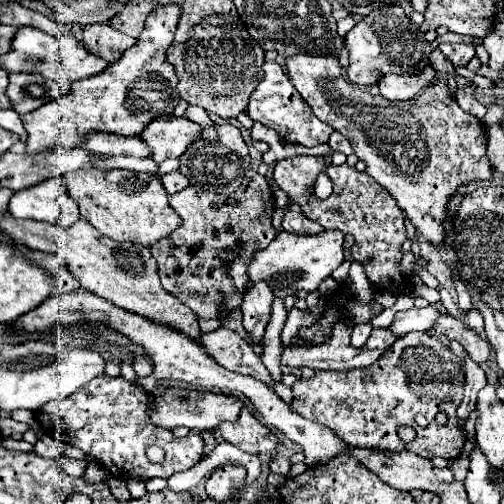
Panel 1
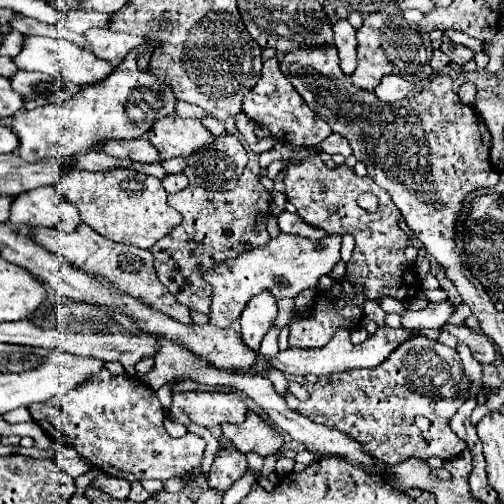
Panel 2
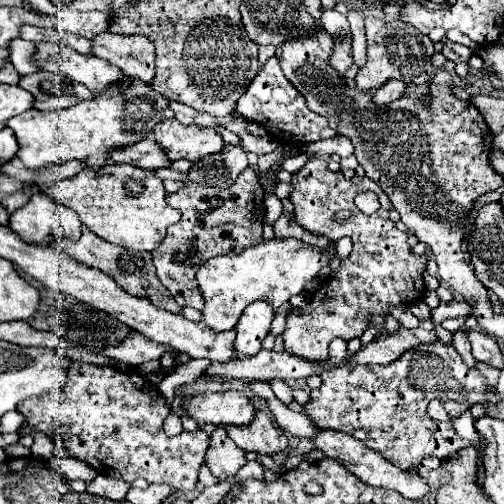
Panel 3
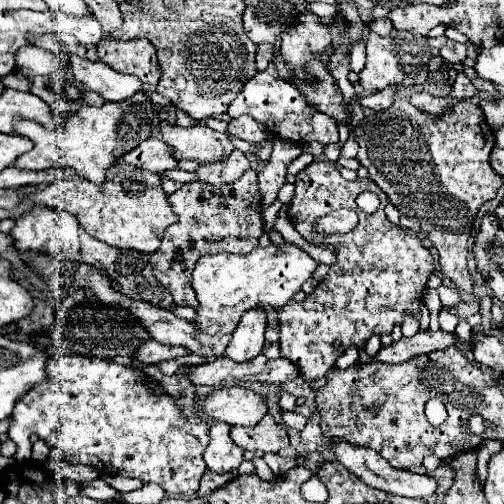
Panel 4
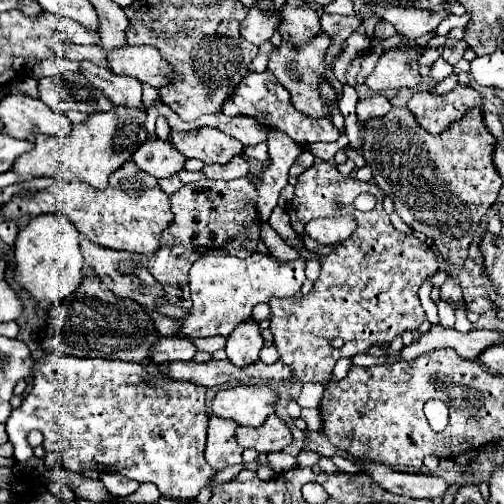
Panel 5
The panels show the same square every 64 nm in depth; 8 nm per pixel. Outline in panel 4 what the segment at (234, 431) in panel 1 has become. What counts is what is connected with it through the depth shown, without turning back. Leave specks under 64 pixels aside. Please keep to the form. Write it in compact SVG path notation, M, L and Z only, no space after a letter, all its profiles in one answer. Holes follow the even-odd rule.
M266 414L252 428L242 428L242 426L232 428L230 436L242 450L252 450L256 454L280 452L288 446L286 428L282 424L278 424L270 414Z

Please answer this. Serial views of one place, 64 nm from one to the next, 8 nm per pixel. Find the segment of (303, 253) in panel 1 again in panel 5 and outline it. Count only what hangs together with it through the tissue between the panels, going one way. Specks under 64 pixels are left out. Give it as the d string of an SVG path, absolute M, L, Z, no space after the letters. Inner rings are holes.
M252 252L248 258L236 258L236 256L202 256L198 258L188 274L190 280L190 292L192 292L192 302L194 306L190 308L190 316L184 320L182 334L188 338L196 336L228 336L242 320L246 320L252 314L252 308L258 302L268 302L270 298L290 298L294 296L300 288L302 282L306 280L306 258L296 258L296 260L280 260L270 252Z

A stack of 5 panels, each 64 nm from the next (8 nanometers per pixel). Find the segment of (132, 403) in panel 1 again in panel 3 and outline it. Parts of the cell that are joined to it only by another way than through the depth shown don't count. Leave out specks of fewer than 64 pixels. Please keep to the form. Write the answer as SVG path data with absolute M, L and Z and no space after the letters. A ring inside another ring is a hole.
M76 362L70 372L70 382L64 390L40 398L28 398L18 406L18 410L26 416L28 426L44 432L52 440L62 440L70 456L84 460L104 476L120 478L126 482L144 478L156 484L172 484L174 490L194 490L198 482L198 468L208 448L208 434L204 430L196 430L182 432L180 436L174 438L166 436L162 430L162 422L168 414L168 406L164 404L156 386L134 370L118 372L110 364Z

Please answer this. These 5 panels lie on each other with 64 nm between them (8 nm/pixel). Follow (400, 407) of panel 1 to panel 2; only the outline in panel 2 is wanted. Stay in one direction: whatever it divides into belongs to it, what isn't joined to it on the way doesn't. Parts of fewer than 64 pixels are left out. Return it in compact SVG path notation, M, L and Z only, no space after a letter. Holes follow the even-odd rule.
M414 334L412 340L406 340L384 360L384 364L378 364L370 370L348 370L338 372L332 376L320 376L318 382L304 382L302 384L310 398L300 402L298 412L310 418L312 422L336 428L344 434L348 434L352 440L356 440L364 452L370 456L376 456L376 460L386 464L398 464L400 460L408 456L416 456L422 460L428 460L432 456L438 456L442 460L456 458L464 448L467 448L465 441L460 440L452 428L450 418L458 410L458 406L464 402L464 396L468 396L468 378L464 376L460 356L454 348L448 348L440 344L438 340L430 340L424 334ZM416 416L424 416L430 420L428 430L420 430L414 422Z

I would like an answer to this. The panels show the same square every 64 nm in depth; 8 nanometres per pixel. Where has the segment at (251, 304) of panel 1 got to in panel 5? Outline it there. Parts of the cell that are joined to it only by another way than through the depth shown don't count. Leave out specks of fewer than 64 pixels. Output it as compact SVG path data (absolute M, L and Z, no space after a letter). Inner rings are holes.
M254 318L244 320L240 328L236 328L226 342L226 354L232 364L236 366L248 366L254 360L258 360L258 352L264 346L262 334L260 334L260 322Z

